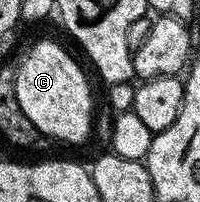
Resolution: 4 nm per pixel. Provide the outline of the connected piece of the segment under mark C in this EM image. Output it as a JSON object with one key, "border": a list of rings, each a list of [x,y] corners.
{"border":[[[42,39],[17,68],[16,101],[20,101],[20,109],[24,109],[28,121],[36,125],[39,136],[46,138],[47,135],[62,143],[84,142],[90,135],[90,122],[94,119],[94,99],[81,65],[60,44]]]}

